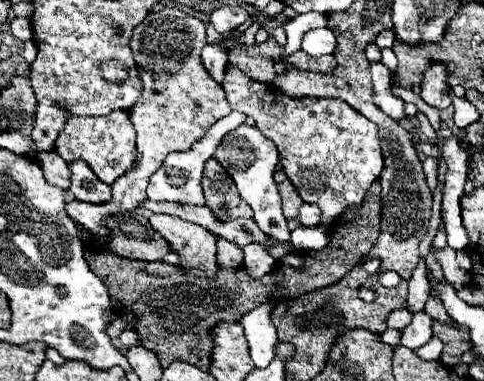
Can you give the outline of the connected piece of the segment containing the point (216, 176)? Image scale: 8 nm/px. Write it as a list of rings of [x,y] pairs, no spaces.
[[[214,159],[206,163],[202,187],[204,187],[206,207],[212,209],[216,219],[220,221],[232,221],[238,217],[252,219],[250,207],[238,197],[234,181],[230,181],[228,173],[222,171],[222,165],[218,165]]]

